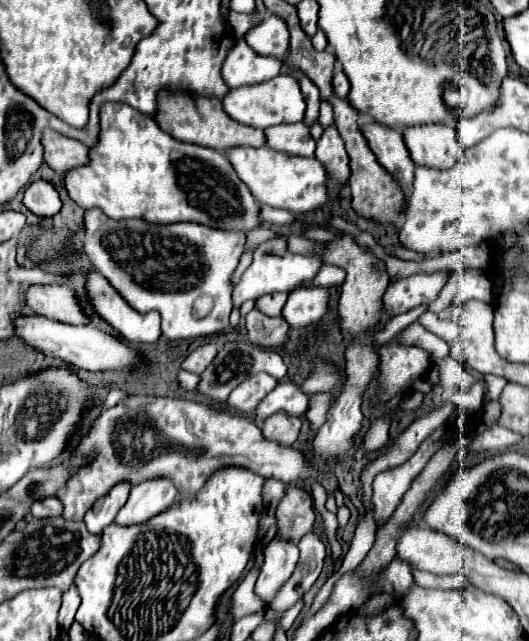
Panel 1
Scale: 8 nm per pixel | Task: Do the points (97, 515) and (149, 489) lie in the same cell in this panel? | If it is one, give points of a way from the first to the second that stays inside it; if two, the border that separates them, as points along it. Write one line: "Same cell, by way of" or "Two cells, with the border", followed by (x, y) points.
Two cells, with the border (114, 523), (117, 513), (120, 512), (120, 510), (126, 505), (126, 502), (129, 498), (129, 493), (131, 492), (133, 485)

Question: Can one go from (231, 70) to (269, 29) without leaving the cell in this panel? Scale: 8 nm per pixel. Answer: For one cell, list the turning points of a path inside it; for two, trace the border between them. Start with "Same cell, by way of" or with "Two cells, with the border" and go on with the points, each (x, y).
Two cells, with the border (244, 37), (246, 39), (246, 42), (248, 43), (248, 46), (253, 48), (253, 51), (259, 52), (261, 55), (275, 56), (279, 61), (282, 62)

